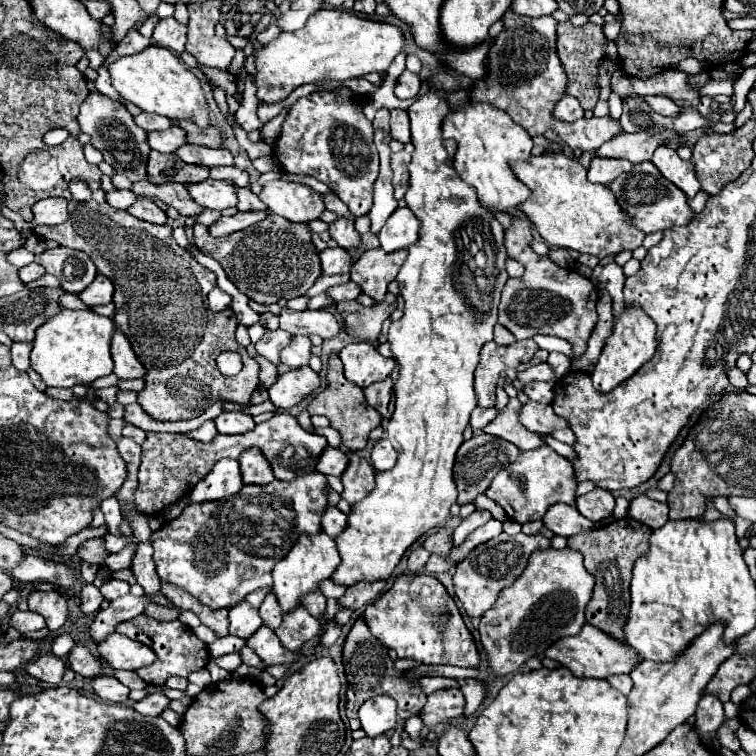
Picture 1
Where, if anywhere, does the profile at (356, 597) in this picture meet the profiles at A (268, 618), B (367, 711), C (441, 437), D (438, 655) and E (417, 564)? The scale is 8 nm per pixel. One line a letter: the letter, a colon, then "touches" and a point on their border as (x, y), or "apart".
A: apart
B: apart
C: touches (366, 582)
D: touches (376, 599)
E: apart

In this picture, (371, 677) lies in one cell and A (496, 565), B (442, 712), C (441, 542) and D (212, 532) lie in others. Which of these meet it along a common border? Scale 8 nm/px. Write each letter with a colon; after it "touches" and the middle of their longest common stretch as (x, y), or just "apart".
A: apart
B: touches (424, 705)
C: apart
D: apart

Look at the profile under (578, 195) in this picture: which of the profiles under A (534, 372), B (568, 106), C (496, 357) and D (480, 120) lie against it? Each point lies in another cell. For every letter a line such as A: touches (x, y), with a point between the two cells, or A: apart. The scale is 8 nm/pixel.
A: apart
B: apart
C: apart
D: touches (518, 178)

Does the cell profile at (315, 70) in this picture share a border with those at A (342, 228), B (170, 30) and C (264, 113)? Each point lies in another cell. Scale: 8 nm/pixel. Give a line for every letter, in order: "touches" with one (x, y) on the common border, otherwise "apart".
A: apart
B: apart
C: touches (273, 103)

